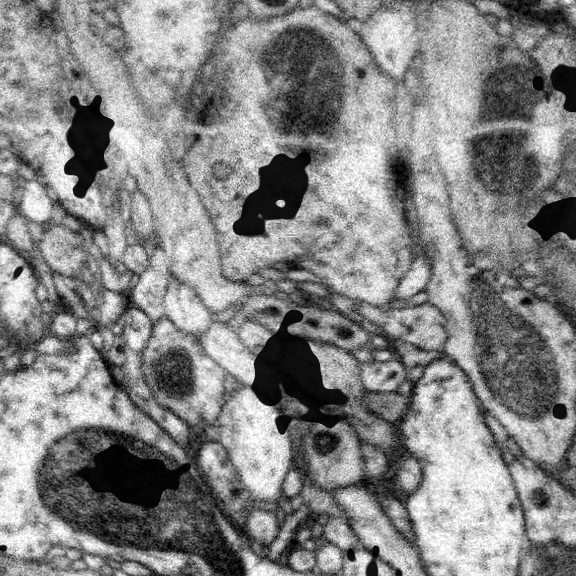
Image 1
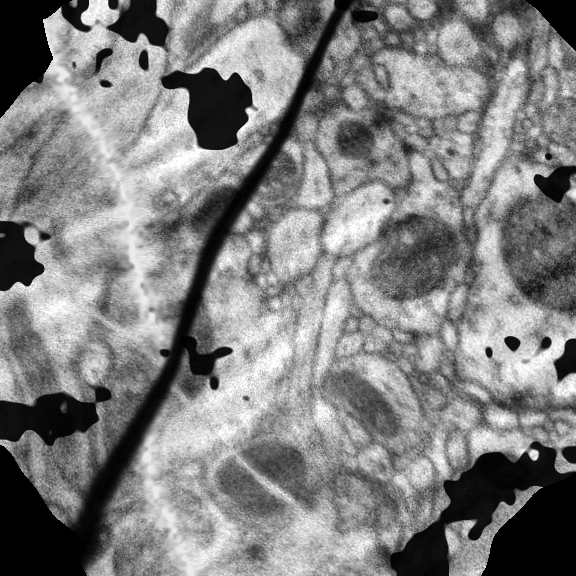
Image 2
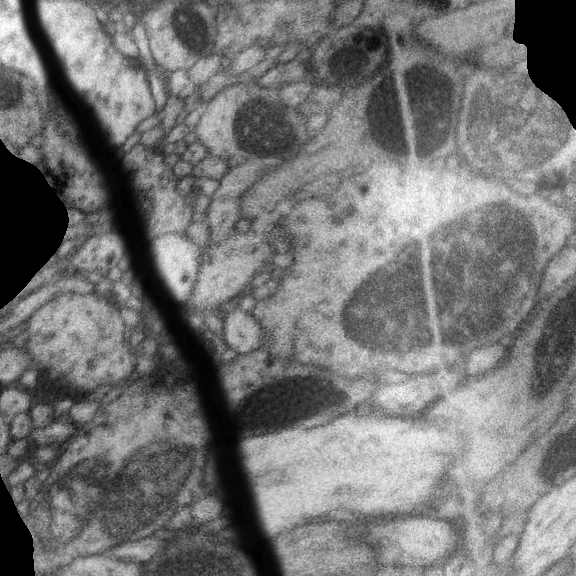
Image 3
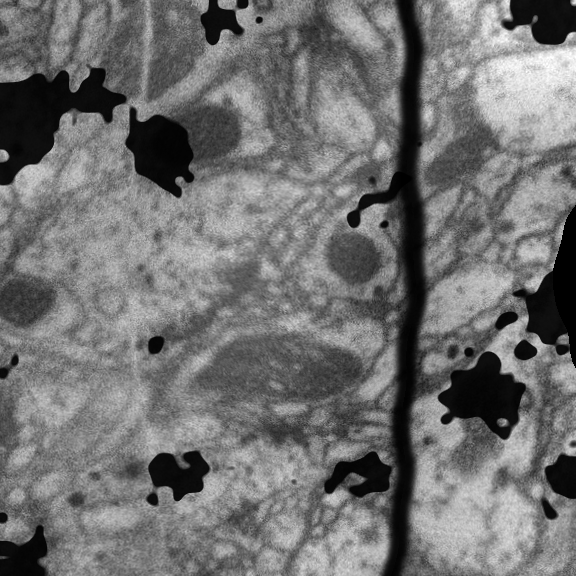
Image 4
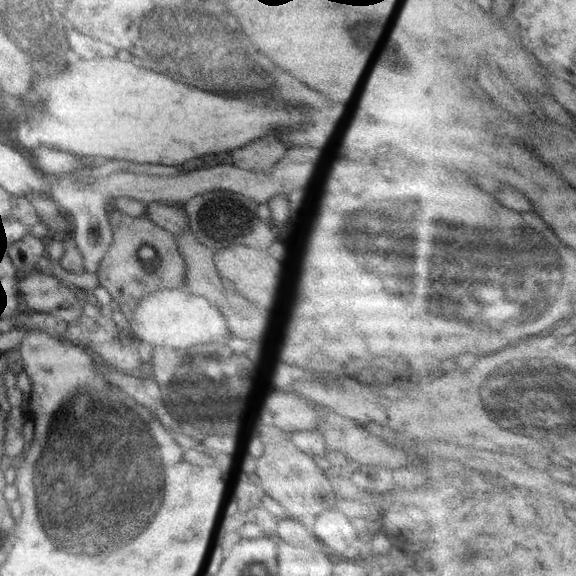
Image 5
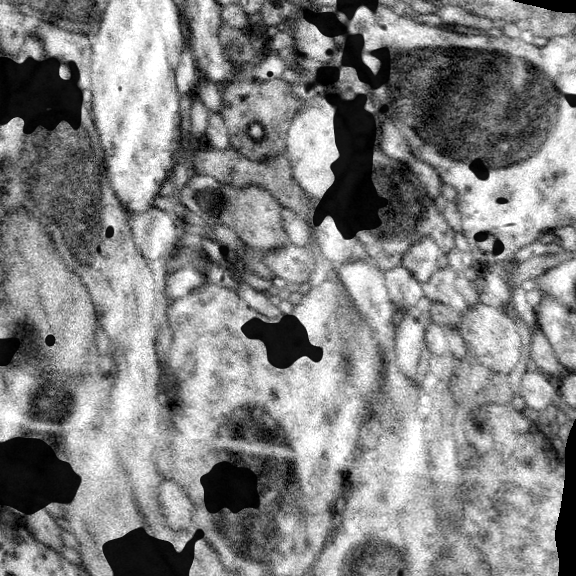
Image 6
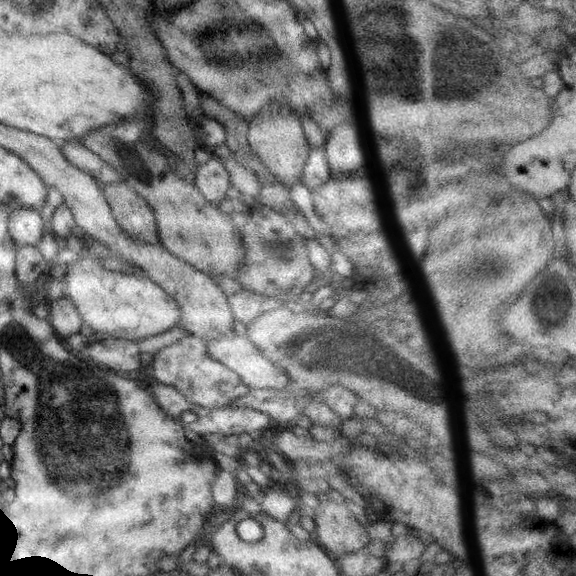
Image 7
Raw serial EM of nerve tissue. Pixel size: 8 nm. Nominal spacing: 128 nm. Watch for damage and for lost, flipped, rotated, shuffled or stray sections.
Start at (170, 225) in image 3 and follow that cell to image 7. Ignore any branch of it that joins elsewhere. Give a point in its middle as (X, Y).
(207, 385)

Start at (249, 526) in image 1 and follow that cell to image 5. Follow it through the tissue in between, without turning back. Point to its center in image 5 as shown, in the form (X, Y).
(40, 291)

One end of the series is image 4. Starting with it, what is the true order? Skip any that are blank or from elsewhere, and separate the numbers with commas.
4, 7, 1, 6, 5, 2, 3

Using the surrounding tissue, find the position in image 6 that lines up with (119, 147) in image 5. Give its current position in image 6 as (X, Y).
(166, 99)

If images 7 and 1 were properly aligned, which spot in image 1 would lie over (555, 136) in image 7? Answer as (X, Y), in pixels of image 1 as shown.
(431, 14)

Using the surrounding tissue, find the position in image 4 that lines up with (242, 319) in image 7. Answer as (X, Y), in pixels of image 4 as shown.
(378, 335)

